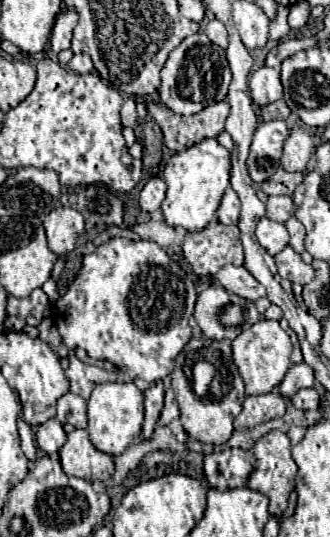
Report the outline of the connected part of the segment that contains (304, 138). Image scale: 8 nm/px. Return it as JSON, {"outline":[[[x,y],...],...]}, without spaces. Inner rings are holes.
{"outline":[[[292,129],[286,143],[284,143],[284,155],[282,155],[282,169],[286,171],[306,171],[308,161],[314,153],[314,141],[310,135],[306,135],[302,129]]]}

